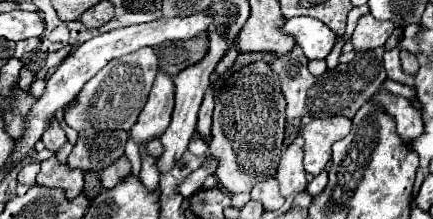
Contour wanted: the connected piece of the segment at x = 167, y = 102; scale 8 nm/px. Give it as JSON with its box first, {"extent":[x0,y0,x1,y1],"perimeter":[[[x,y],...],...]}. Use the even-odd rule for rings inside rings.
{"extent":[129,72,175,144],"perimeter":[[[159,72],[153,82],[149,100],[137,118],[137,124],[129,130],[133,142],[147,144],[149,140],[159,138],[169,128],[173,110],[173,92],[175,92],[173,88],[175,86],[171,76]]]}

